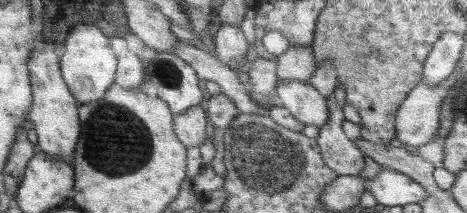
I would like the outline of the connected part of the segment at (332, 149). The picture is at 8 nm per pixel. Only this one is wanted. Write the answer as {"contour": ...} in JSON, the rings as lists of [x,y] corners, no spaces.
{"contour":[[[334,92],[326,97],[326,101],[328,122],[320,128],[317,137],[323,160],[338,175],[358,175],[365,166],[364,153],[342,131],[342,123],[346,118],[342,108],[336,104]]]}

